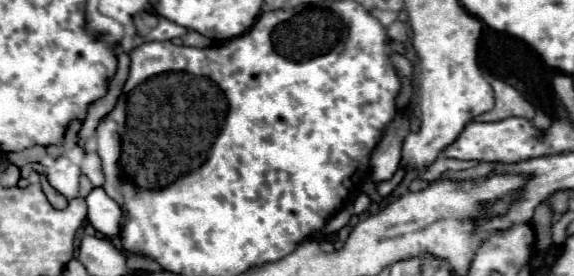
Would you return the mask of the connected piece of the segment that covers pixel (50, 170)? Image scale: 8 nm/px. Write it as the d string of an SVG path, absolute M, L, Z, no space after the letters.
M67 157L49 159L47 163L35 165L35 167L23 167L23 177L27 177L27 173L29 173L31 169L45 173L47 179L49 179L49 183L51 183L59 193L63 193L67 199L77 197L81 171L79 171L79 167L73 165Z

